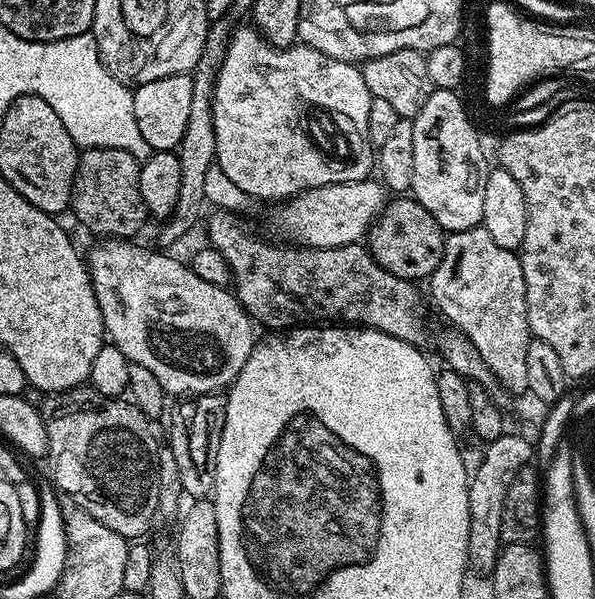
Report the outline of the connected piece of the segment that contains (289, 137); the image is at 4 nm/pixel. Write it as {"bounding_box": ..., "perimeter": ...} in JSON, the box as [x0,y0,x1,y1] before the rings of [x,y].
{"bounding_box":[213,25,375,203],"perimeter":[[[252,25],[232,31],[213,83],[215,165],[239,188],[246,199],[262,198],[280,203],[302,190],[340,182],[358,182],[375,170],[375,147],[369,138],[367,119],[372,92],[354,63],[335,60],[316,45],[270,46]]]}

